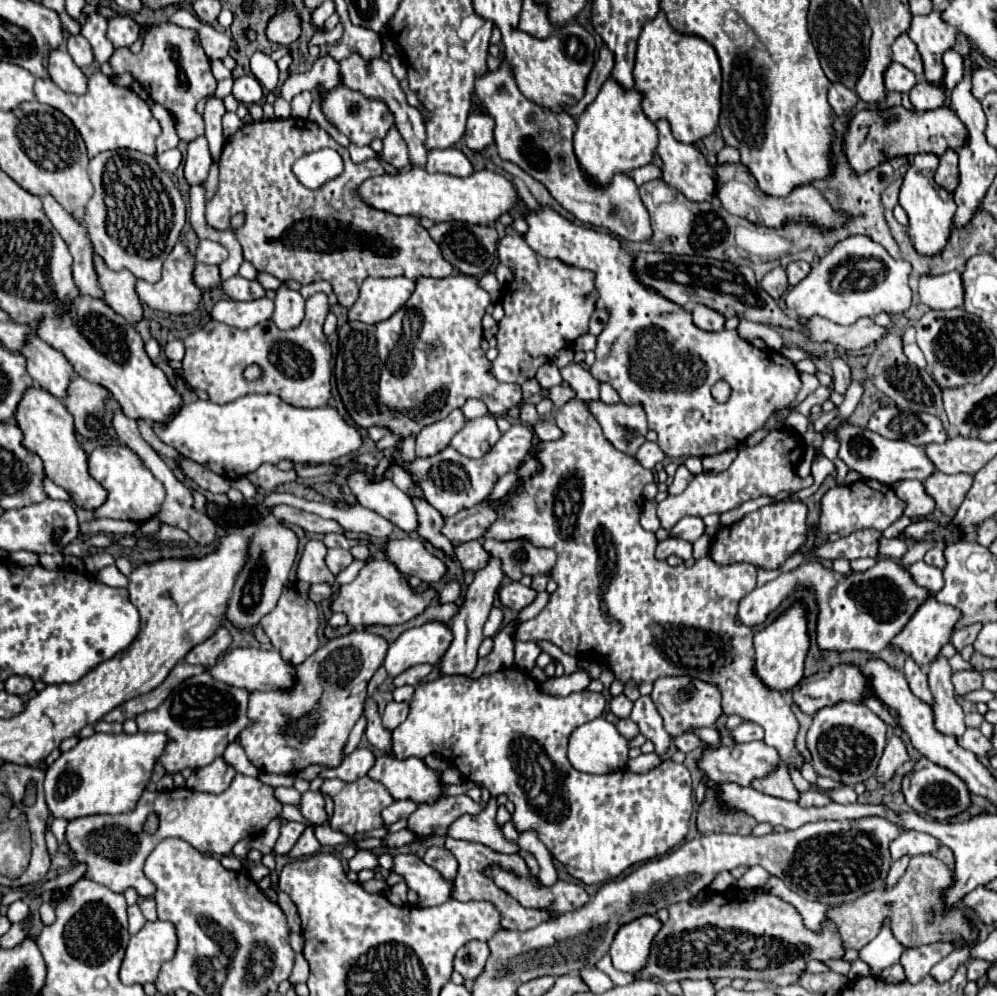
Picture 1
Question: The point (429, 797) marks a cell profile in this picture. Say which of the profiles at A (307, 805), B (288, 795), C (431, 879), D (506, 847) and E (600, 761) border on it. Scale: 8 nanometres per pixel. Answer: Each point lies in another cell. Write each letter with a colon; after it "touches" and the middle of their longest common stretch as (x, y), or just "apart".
A: apart
B: apart
C: apart
D: apart
E: apart

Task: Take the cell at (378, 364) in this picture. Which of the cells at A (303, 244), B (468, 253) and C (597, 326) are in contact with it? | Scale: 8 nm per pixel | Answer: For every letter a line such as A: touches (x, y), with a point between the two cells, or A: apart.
A: touches (434, 277)
B: touches (467, 274)
C: apart

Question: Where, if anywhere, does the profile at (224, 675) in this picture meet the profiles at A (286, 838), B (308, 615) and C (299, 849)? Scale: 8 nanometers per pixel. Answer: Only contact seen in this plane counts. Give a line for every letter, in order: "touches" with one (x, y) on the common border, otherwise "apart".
A: apart
B: touches (281, 656)
C: apart

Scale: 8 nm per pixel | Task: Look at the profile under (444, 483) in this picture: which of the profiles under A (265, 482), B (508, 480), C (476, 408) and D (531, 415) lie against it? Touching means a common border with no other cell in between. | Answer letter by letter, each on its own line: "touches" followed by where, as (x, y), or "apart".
A: apart
B: touches (499, 479)
C: apart
D: touches (524, 424)

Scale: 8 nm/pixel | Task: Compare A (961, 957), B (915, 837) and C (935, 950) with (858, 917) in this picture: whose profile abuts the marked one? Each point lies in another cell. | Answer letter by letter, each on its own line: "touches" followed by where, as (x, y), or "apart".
A: touches (962, 947)
B: touches (921, 853)
C: touches (932, 943)

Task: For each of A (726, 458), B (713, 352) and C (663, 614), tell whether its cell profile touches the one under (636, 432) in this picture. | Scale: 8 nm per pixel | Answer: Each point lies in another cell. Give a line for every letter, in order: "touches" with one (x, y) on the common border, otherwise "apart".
A: apart
B: touches (643, 409)
C: touches (602, 429)

